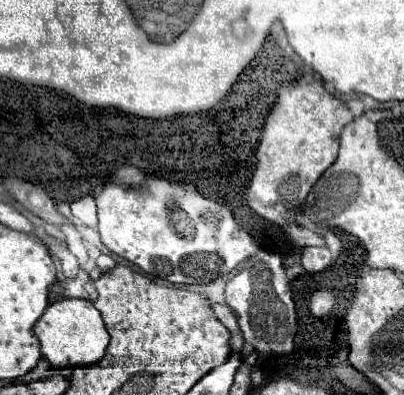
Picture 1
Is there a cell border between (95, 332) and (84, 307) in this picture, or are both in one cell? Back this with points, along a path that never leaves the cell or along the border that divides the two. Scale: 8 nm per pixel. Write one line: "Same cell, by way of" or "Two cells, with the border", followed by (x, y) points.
Same cell, by way of (93, 320)

